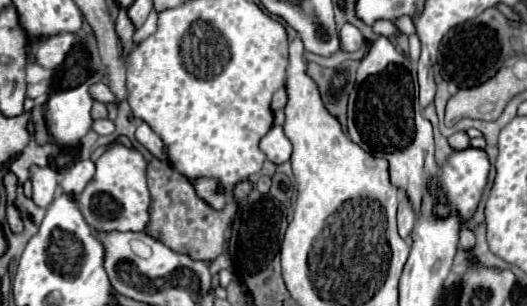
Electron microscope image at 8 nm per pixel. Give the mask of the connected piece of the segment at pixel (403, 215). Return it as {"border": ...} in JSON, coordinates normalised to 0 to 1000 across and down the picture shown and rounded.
{"border":[[[757,627],[757,680],[753,680],[753,752],[761,778],[772,778],[787,739],[787,693],[780,680],[780,667],[772,660],[772,641],[765,627]]]}

